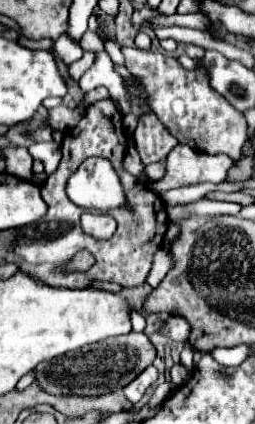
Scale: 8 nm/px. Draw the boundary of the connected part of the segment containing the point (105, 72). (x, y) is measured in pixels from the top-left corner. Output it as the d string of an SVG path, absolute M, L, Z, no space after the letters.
M98 52L96 54L96 64L91 66L88 71L79 79L78 85L84 92L90 92L98 86L106 86L116 108L122 112L122 114L128 114L130 112L130 98L128 98L128 92L124 90L124 82L122 78L116 74L114 70L114 64L110 60L110 56L106 52Z

